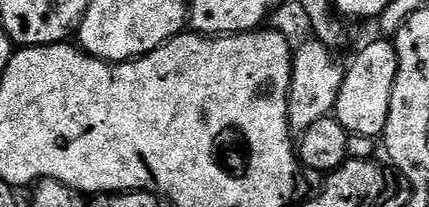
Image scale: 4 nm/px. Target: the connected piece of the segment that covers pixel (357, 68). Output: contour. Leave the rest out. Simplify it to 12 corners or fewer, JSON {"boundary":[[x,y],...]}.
{"boundary":[[370,41],[345,66],[333,117],[350,136],[386,132],[394,42]]}

